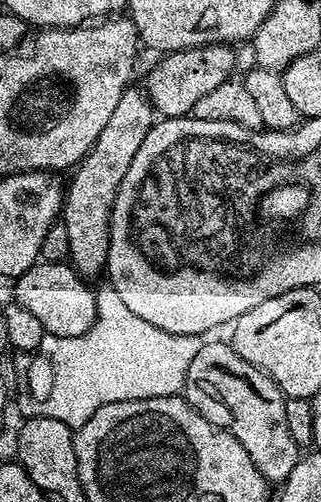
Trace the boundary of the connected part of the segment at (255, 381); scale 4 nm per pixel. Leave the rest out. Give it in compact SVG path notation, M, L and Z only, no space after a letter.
M229 342L206 343L198 348L192 365L188 365L184 398L209 423L224 428L252 457L252 465L271 485L286 482L288 473L298 464L300 448L288 433L288 417L284 417L286 396L256 365L248 365Z

